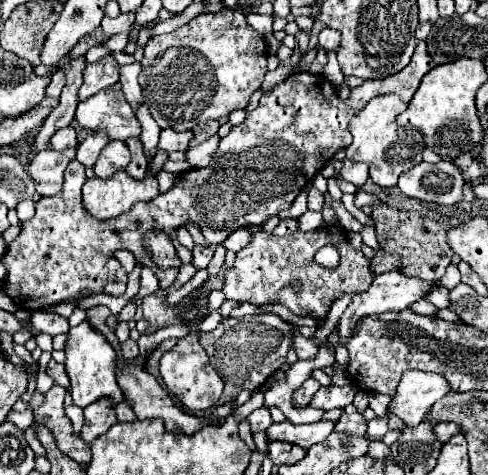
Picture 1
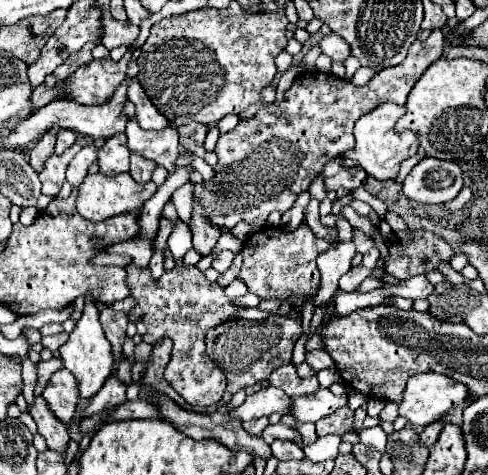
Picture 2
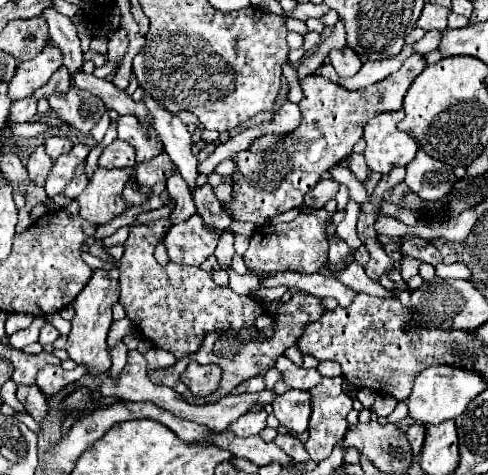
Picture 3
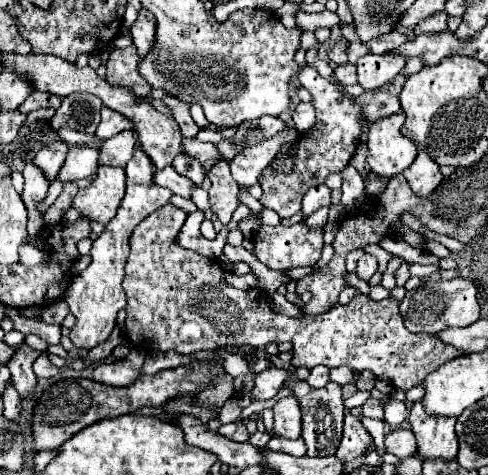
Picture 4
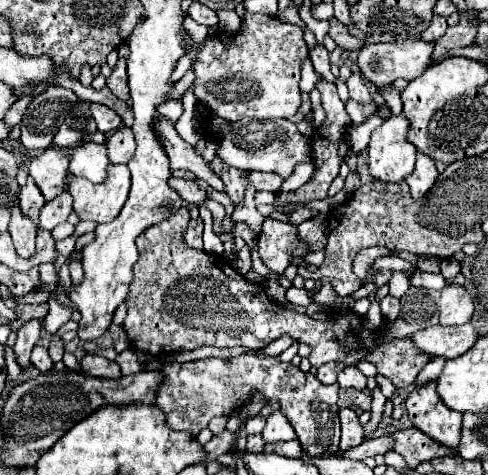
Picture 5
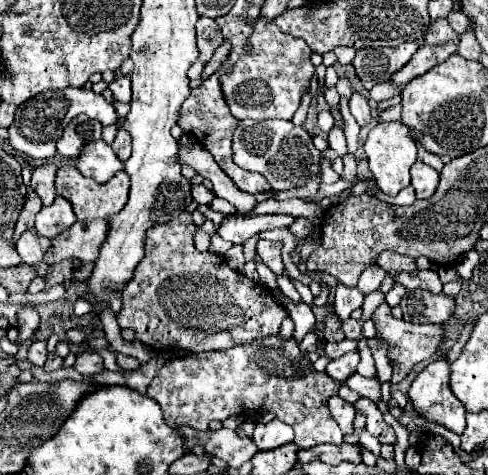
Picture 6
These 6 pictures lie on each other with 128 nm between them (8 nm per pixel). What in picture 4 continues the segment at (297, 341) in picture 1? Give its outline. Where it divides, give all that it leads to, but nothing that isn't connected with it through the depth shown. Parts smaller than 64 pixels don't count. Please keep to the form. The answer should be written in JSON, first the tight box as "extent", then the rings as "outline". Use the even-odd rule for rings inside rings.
{"extent":[330,366,358,386],"outline":[[[338,366],[338,368],[332,368],[330,370],[330,380],[344,386],[348,382],[356,382],[358,380],[358,372],[352,372],[352,368],[348,366]]]}

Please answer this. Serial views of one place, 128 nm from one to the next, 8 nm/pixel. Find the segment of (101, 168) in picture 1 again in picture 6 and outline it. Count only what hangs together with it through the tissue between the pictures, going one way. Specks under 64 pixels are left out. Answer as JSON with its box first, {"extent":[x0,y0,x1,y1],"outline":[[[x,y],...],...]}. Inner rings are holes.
{"extent":[112,128,132,162],"outline":[[[118,128],[118,134],[116,134],[114,142],[112,142],[112,148],[114,148],[116,156],[122,162],[126,162],[130,158],[130,154],[132,154],[132,140],[130,140],[130,134],[124,128]]]}

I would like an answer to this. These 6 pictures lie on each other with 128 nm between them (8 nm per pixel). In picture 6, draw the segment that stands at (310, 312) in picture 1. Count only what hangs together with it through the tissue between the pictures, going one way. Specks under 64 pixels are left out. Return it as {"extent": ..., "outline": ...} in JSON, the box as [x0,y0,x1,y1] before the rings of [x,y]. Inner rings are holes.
{"extent":[258,240,284,274],"outline":[[[258,240],[258,254],[262,258],[262,262],[274,272],[274,274],[282,274],[284,272],[284,264],[282,264],[282,242],[270,242],[270,240]]]}

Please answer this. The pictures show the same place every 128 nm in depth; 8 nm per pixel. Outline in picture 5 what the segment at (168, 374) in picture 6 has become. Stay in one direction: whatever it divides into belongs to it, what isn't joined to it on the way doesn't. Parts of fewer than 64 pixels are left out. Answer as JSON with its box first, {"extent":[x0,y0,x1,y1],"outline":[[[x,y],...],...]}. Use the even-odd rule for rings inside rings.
{"extent":[156,354,340,456],"outline":[[[242,354],[224,362],[220,358],[204,358],[192,362],[168,362],[162,368],[164,382],[158,390],[156,406],[166,414],[168,426],[186,430],[198,436],[214,416],[230,416],[240,410],[254,390],[262,392],[268,400],[280,400],[282,412],[288,416],[296,436],[308,456],[324,456],[338,452],[340,420],[338,420],[338,384],[324,386],[314,374],[300,372],[294,364],[278,362],[276,358],[258,358],[256,354]]]}

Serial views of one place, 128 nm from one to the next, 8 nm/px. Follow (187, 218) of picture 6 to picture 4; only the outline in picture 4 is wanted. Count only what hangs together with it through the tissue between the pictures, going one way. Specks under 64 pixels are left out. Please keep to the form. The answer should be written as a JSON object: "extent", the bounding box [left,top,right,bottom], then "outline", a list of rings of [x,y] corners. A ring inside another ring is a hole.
{"extent":[122,204,466,390],"outline":[[[166,204],[164,208],[158,208],[150,216],[146,216],[132,232],[130,236],[130,254],[124,268],[124,280],[122,288],[126,292],[126,338],[134,348],[152,352],[152,350],[174,350],[178,354],[190,354],[200,350],[218,350],[226,346],[240,346],[248,344],[256,350],[262,350],[268,342],[292,342],[294,344],[294,362],[300,366],[314,368],[318,364],[324,364],[328,368],[332,366],[350,366],[356,372],[370,370],[376,378],[390,380],[394,388],[410,390],[418,386],[426,374],[434,372],[440,364],[462,356],[466,352],[460,352],[458,348],[444,344],[434,334],[410,334],[400,316],[400,302],[396,298],[386,298],[380,302],[374,302],[366,294],[356,294],[346,306],[336,304],[330,308],[330,312],[320,316],[300,316],[300,318],[288,318],[270,308],[268,294],[264,290],[236,290],[228,286],[222,278],[222,266],[218,262],[212,262],[208,258],[196,256],[194,252],[184,252],[180,246],[176,246],[176,236],[180,232],[180,226],[186,220],[186,212],[180,208],[174,208],[172,204]]]}

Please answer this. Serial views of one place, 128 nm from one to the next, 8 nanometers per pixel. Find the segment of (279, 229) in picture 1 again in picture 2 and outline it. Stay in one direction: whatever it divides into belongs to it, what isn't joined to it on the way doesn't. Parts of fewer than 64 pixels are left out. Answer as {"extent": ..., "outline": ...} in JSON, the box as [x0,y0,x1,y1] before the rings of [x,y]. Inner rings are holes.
{"extent":[280,192,310,231],"outline":[[[304,192],[298,196],[295,204],[291,209],[286,211],[281,216],[280,227],[286,231],[294,231],[304,220],[304,211],[308,206],[308,200],[310,200],[310,194]]]}

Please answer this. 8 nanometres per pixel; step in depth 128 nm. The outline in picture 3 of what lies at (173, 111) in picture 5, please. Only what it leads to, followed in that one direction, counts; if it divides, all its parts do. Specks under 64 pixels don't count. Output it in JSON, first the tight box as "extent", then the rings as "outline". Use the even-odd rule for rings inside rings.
{"extent":[108,28,128,64],"outline":[[[118,28],[118,30],[114,30],[114,32],[108,36],[108,60],[120,64],[122,56],[126,54],[126,50],[128,50],[126,30]]]}

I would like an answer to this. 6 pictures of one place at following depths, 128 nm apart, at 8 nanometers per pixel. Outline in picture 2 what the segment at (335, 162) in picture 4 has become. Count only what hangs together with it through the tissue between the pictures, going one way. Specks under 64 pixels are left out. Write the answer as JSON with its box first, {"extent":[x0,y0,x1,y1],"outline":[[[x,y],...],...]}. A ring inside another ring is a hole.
{"extent":[194,30,442,230],"outline":[[[432,30],[424,42],[416,40],[412,44],[404,64],[378,72],[364,86],[354,86],[348,80],[324,72],[300,74],[286,90],[282,102],[266,104],[254,118],[240,120],[234,130],[220,134],[214,178],[194,186],[194,202],[202,206],[204,216],[220,230],[230,230],[238,222],[264,226],[270,212],[292,208],[298,194],[308,190],[310,182],[332,158],[352,150],[352,128],[362,114],[386,100],[404,106],[418,78],[442,56],[442,48],[442,30]]]}

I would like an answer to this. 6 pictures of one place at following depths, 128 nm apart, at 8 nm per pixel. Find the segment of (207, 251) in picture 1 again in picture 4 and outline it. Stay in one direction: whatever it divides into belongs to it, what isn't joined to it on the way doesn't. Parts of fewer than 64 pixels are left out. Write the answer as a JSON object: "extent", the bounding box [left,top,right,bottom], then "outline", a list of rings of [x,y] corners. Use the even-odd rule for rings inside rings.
{"extent":[208,164,238,224],"outline":[[[216,164],[208,178],[212,180],[212,188],[210,188],[210,210],[218,216],[218,220],[222,224],[228,224],[232,218],[232,212],[238,206],[238,184],[236,180],[230,176],[230,168],[228,164]]]}

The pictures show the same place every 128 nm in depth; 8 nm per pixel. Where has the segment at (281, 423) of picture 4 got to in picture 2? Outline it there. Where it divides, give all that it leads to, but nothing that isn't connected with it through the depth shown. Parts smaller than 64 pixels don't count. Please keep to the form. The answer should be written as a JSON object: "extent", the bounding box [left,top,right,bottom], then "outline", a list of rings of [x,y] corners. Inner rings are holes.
{"extent":[292,388,348,422],"outline":[[[320,388],[312,396],[292,398],[292,414],[298,422],[318,422],[320,418],[336,412],[348,404],[348,394],[334,396],[330,390]]]}

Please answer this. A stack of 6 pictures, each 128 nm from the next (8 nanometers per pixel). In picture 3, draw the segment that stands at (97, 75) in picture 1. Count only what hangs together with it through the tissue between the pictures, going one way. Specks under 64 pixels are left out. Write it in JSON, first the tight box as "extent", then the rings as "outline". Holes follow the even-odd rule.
{"extent":[44,8,106,132],"outline":[[[48,8],[48,12],[44,12],[46,20],[48,20],[48,32],[50,32],[50,40],[56,42],[56,46],[62,50],[64,54],[64,66],[68,66],[70,74],[82,72],[82,48],[80,48],[80,38],[76,32],[76,26],[72,24],[72,20],[68,16],[58,14],[54,8]],[[70,86],[66,94],[52,94],[48,104],[66,124],[78,128],[80,132],[90,132],[106,112],[106,106],[98,96],[74,86]]]}

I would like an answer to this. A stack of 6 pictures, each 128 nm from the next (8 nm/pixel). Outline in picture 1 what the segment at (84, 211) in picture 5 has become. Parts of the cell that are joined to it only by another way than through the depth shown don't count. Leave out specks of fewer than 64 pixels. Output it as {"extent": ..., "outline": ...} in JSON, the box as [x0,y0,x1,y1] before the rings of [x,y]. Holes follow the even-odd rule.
{"extent":[82,172,158,218],"outline":[[[116,172],[112,178],[90,178],[82,186],[82,198],[86,210],[100,218],[116,218],[128,212],[140,200],[154,200],[158,196],[156,176],[144,176],[142,180],[132,178],[126,172]]]}

